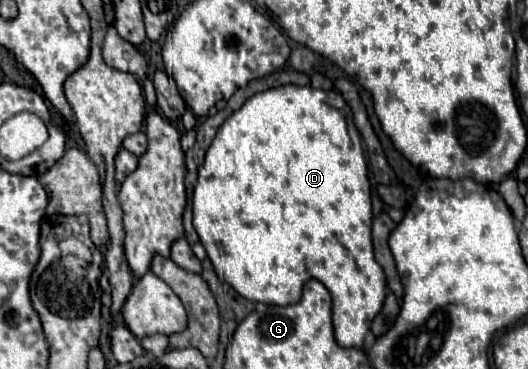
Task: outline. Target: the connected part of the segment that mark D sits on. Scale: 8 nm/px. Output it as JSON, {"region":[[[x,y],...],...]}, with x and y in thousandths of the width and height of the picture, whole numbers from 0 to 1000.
{"region":[[[559,228],[513,238],[513,244],[475,260],[449,304],[441,304],[422,331],[422,341],[411,352],[400,396],[392,401],[388,439],[384,439],[384,450],[377,450],[377,488],[373,488],[369,520],[366,520],[366,612],[381,645],[381,661],[392,678],[396,705],[403,710],[407,737],[422,743],[422,759],[430,770],[438,770],[468,813],[525,824],[525,829],[563,824],[570,808],[570,780],[585,753],[600,753],[604,764],[612,764],[631,808],[631,889],[634,889],[638,932],[642,938],[684,938],[710,851],[725,829],[729,743],[725,743],[722,721],[710,710],[706,678],[703,678],[703,596],[706,596],[703,504],[699,504],[699,482],[695,482],[695,439],[688,423],[684,369],[665,325],[665,309],[657,304],[661,293],[642,298],[631,287],[657,287],[642,249],[631,249],[631,244],[616,249],[616,244],[597,244],[585,233],[559,233]]]}

